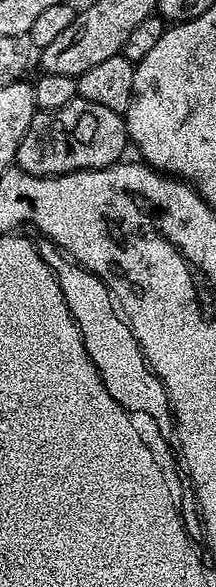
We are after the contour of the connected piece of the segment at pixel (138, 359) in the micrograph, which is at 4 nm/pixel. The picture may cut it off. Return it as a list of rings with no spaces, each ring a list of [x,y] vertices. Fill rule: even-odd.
[[[41,239],[36,242],[36,246],[43,263],[47,263],[47,267],[51,267],[57,277],[63,299],[67,299],[67,307],[79,327],[79,335],[83,335],[83,347],[87,347],[87,355],[91,355],[91,363],[95,363],[103,379],[103,387],[107,387],[107,395],[114,397],[124,409],[132,410],[133,405],[141,405],[147,416],[154,417],[157,421],[164,417],[166,420],[171,413],[167,391],[150,369],[135,335],[125,320],[117,316],[109,288],[103,279],[62,253],[54,241]]]

